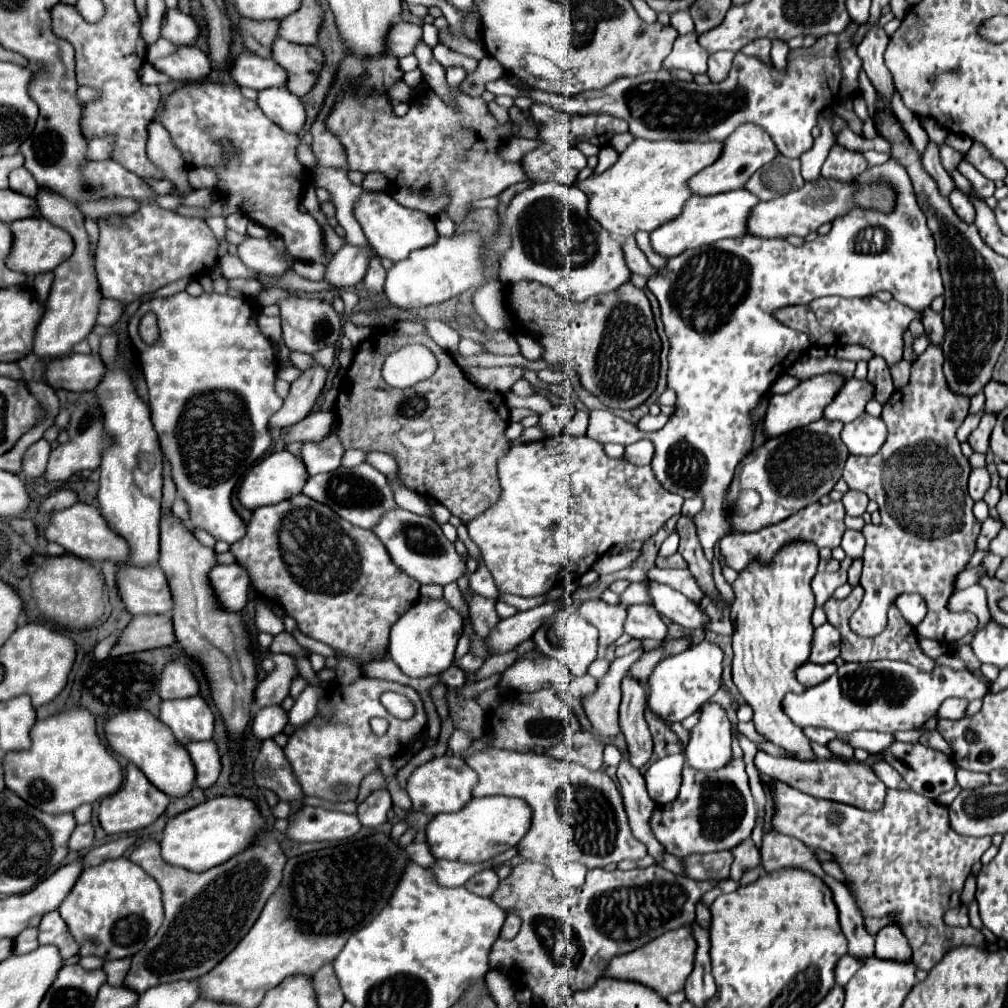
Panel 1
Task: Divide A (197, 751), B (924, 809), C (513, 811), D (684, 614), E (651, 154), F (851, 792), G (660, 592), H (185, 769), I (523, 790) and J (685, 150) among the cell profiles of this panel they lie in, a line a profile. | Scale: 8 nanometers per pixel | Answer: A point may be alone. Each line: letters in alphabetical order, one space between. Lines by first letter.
A
B
C
D G
E J
F
H
I

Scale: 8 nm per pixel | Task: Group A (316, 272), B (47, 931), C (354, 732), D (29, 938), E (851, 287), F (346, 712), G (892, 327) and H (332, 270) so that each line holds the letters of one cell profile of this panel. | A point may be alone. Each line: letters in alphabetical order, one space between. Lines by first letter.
A
B
C F
D
E
G
H

